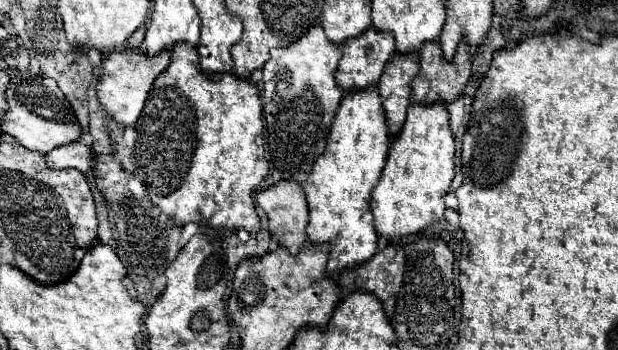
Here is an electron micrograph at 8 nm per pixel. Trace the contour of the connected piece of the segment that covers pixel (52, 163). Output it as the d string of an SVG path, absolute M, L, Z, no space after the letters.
M71 142L69 146L57 146L57 150L51 150L45 154L45 164L49 168L77 168L81 172L87 172L91 168L91 148L81 142Z

